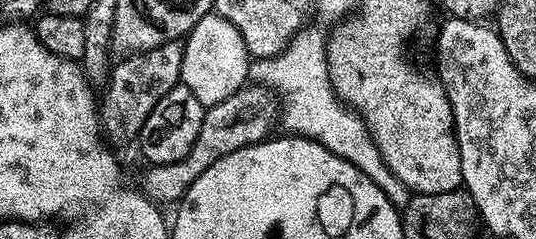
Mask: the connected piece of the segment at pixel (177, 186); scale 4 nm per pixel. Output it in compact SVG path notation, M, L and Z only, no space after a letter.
M246 85L232 93L221 104L208 108L203 117L203 125L199 125L199 137L195 137L195 145L191 145L189 154L179 161L159 163L146 166L141 175L139 190L142 195L158 205L176 204L191 189L194 181L200 177L215 161L227 157L227 153L235 153L239 149L251 146L252 143L263 143L270 138L273 126L279 123L279 99L270 88L264 85Z

